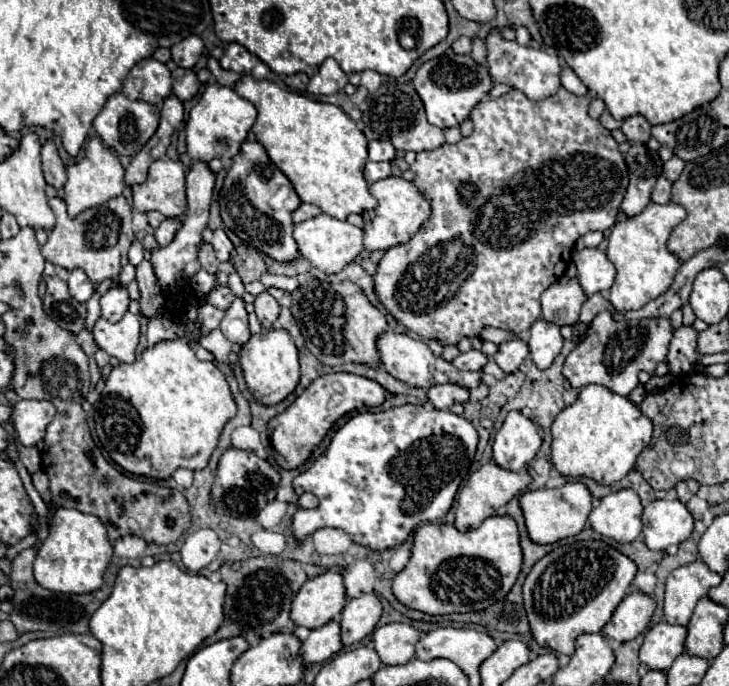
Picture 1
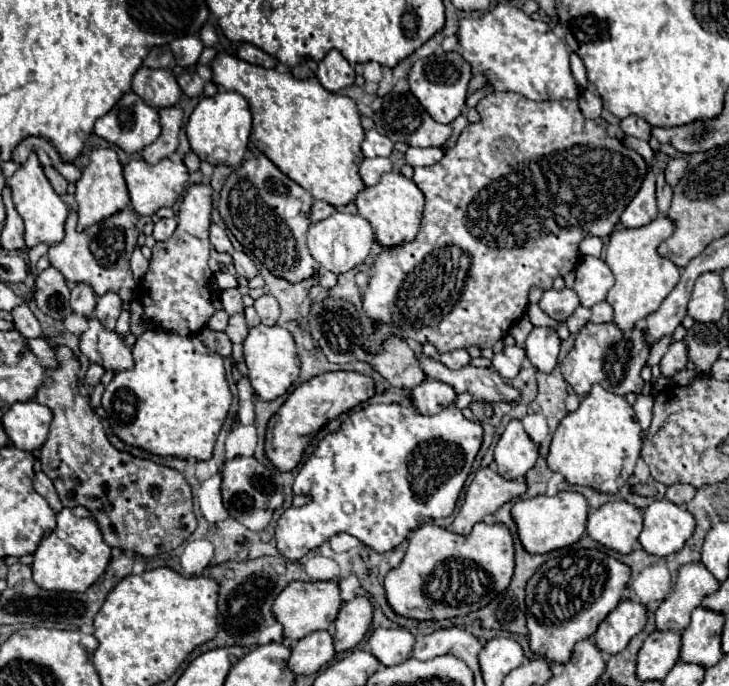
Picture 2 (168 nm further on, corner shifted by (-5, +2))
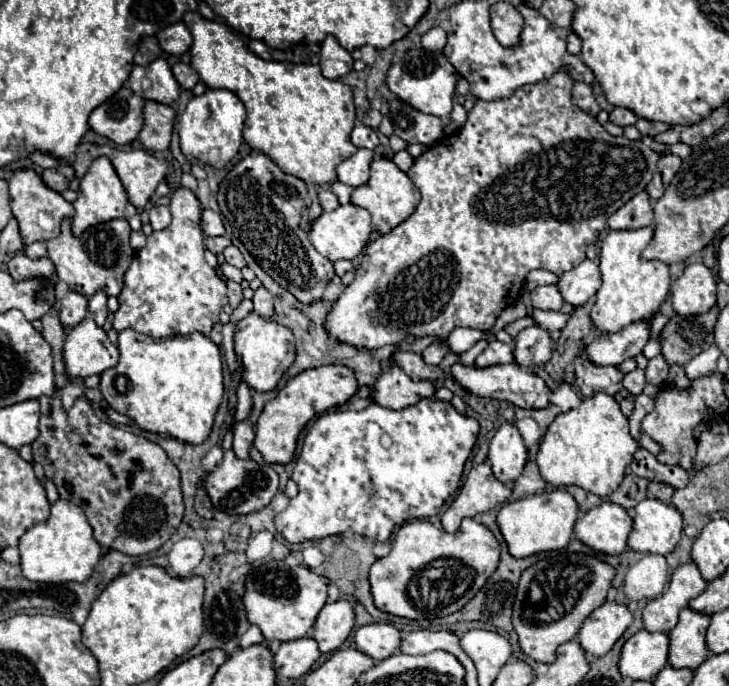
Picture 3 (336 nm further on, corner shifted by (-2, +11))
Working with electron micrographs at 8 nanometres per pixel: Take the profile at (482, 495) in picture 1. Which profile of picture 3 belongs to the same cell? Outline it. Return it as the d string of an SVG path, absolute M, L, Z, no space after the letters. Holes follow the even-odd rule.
M489 462L477 464L469 472L459 496L441 516L443 530L457 532L463 518L487 512L495 504L505 502L509 496L511 496L511 488L493 476L491 464Z

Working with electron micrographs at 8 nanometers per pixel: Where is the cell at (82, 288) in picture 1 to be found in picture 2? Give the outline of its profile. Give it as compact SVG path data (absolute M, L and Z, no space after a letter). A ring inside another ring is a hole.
M74 285L70 295L70 307L74 313L90 317L96 307L96 295L88 285Z

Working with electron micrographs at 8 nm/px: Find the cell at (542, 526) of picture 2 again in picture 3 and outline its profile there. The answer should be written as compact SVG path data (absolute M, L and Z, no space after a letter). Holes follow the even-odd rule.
M555 488L551 492L531 494L521 500L503 504L503 508L497 516L497 524L507 540L509 552L515 558L525 558L525 556L531 556L537 552L565 548L573 534L577 514L579 514L579 506L577 506L575 498L565 488Z

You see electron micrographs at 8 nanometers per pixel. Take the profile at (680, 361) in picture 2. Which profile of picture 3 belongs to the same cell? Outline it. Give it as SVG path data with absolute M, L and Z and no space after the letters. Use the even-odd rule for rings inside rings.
M663 354L649 360L649 364L645 368L647 382L651 382L655 386L665 386L667 374L669 374L669 364L667 364L667 360L663 360Z

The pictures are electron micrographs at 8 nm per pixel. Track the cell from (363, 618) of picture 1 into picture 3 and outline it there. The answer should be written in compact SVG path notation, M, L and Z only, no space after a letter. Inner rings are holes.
M341 598L333 604L325 604L313 626L313 638L319 644L321 652L337 650L355 626L355 608L347 598Z

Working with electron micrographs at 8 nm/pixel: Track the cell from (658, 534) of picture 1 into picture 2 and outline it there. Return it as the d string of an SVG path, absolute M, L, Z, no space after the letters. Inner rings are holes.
M666 499L654 501L644 509L644 529L638 537L640 547L656 557L678 553L694 533L694 517L684 507Z

